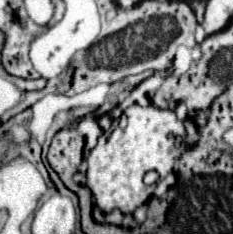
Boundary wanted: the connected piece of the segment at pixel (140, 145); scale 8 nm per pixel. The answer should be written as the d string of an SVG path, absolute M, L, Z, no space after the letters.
M131 105L127 117L123 115L123 119L113 121L87 157L87 185L103 213L113 209L133 213L141 207L153 193L153 187L143 183L145 173L157 171L161 177L173 173L175 161L187 149L185 139L185 123L177 119L175 111L159 109L155 105Z

